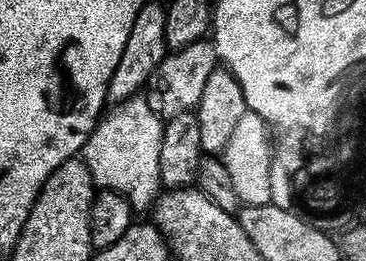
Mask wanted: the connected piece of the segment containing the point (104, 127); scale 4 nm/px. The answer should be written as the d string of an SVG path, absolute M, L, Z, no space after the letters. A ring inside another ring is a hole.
M141 95L121 101L99 119L80 153L95 185L119 192L135 210L149 209L158 200L162 182L162 129L164 121ZM114 108L114 109L112 109ZM110 112L110 113L109 113Z

